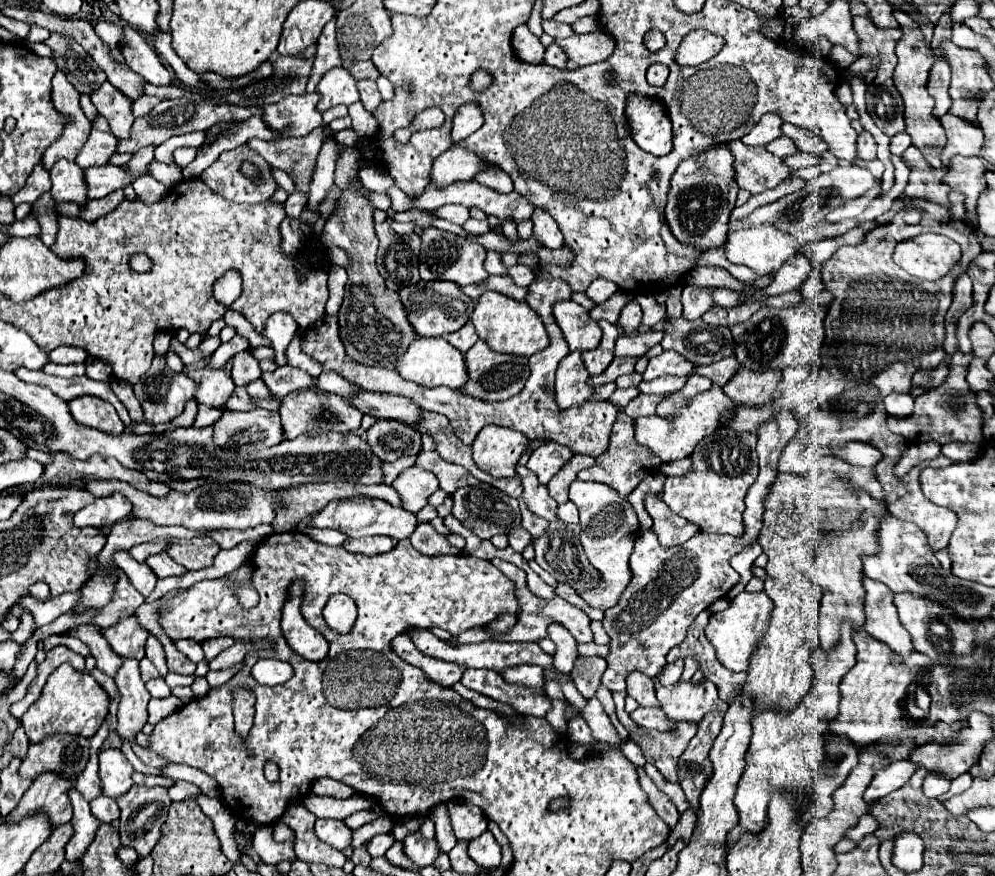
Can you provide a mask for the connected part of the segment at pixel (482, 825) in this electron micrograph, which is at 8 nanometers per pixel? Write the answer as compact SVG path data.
M449 801L447 807L457 839L471 841L487 829L485 815L481 813L481 809L477 809L477 805L471 805L467 801Z

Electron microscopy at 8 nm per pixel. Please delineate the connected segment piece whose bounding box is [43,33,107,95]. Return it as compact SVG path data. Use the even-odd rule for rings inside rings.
M51 33L49 39L45 39L43 43L51 47L57 69L69 77L69 83L79 93L89 95L107 79L97 63L89 57L89 53L77 41L73 41L73 37Z

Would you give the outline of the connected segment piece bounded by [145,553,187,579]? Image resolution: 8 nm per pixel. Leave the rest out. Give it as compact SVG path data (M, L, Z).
M159 553L159 555L151 555L145 559L145 563L153 569L153 573L163 579L163 577L171 577L171 575L183 575L187 569L183 565L177 565L169 555Z

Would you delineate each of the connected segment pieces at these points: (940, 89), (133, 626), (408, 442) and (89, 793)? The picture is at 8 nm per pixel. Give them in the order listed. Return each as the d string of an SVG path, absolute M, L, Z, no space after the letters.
M937 59L935 65L931 67L929 83L927 83L927 91L935 99L935 109L933 109L935 117L945 115L947 109L951 107L951 97L947 93L947 89L949 89L949 77L951 77L949 63L945 59Z
M135 617L121 619L117 625L103 629L103 637L109 641L111 649L119 657L133 657L133 659L145 657L145 641L149 637L149 631L143 629Z
M377 419L377 423L367 429L367 441L371 451L383 461L397 461L399 457L421 451L421 435L417 429L393 419Z
M91 757L91 759L89 759L89 765L87 765L87 769L83 771L83 775L77 779L75 789L77 789L87 801L91 801L91 799L95 799L95 797L101 795L101 781L99 781L99 777L97 777L97 757Z

